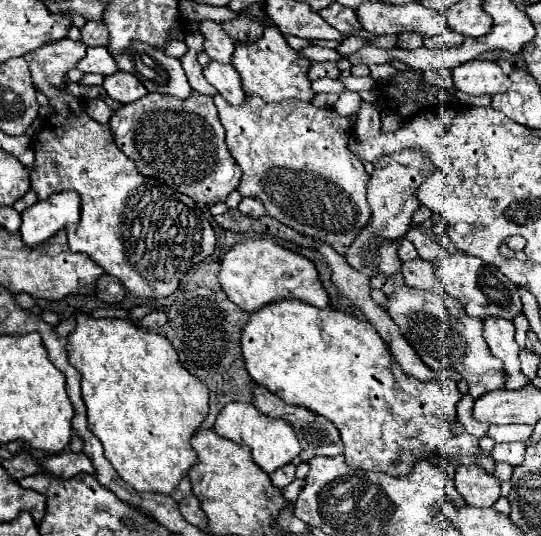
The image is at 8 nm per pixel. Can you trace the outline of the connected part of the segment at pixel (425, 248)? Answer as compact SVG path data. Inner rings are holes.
M412 227L412 229L406 233L406 239L416 247L418 255L420 255L422 259L426 259L426 261L434 261L434 259L438 259L440 255L444 255L442 247L436 245L436 241L432 241L426 233L422 233L422 231L416 229L416 227Z

